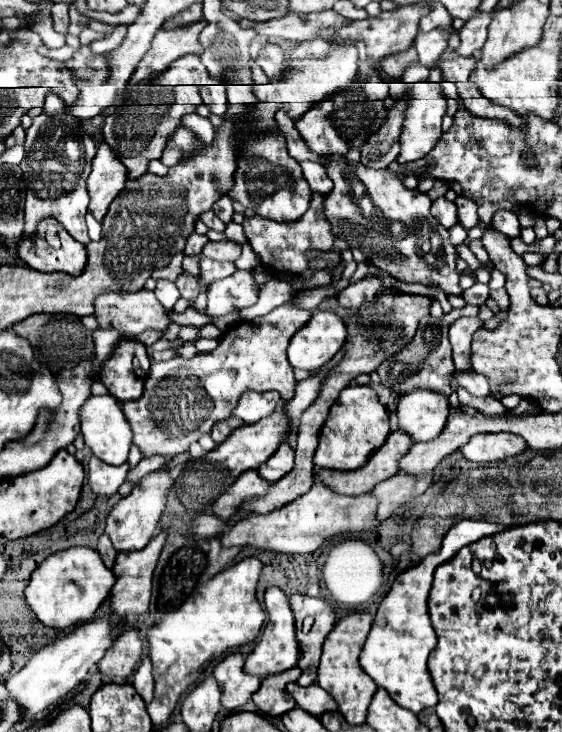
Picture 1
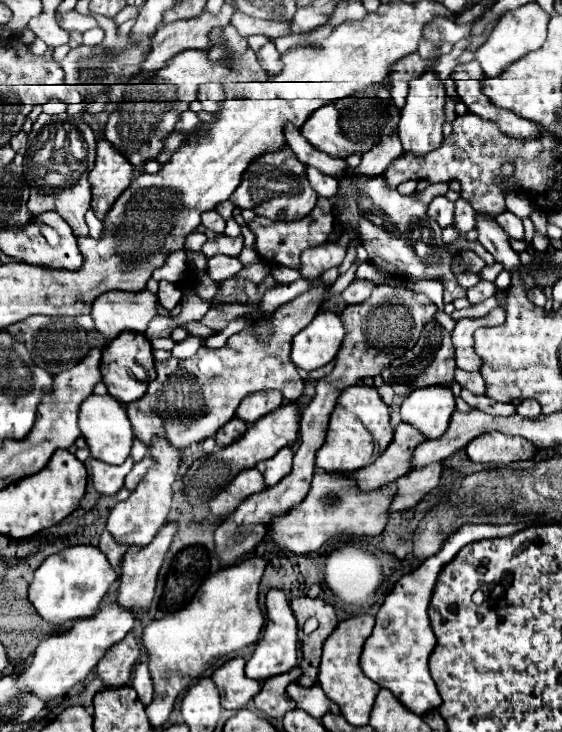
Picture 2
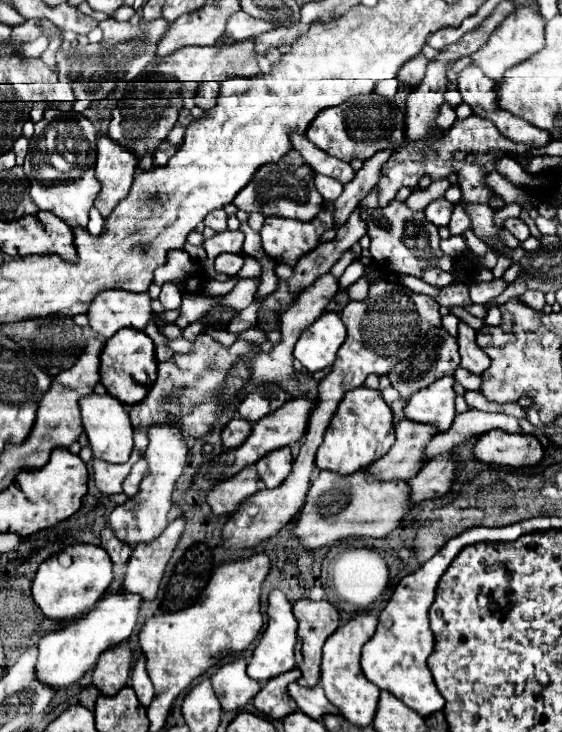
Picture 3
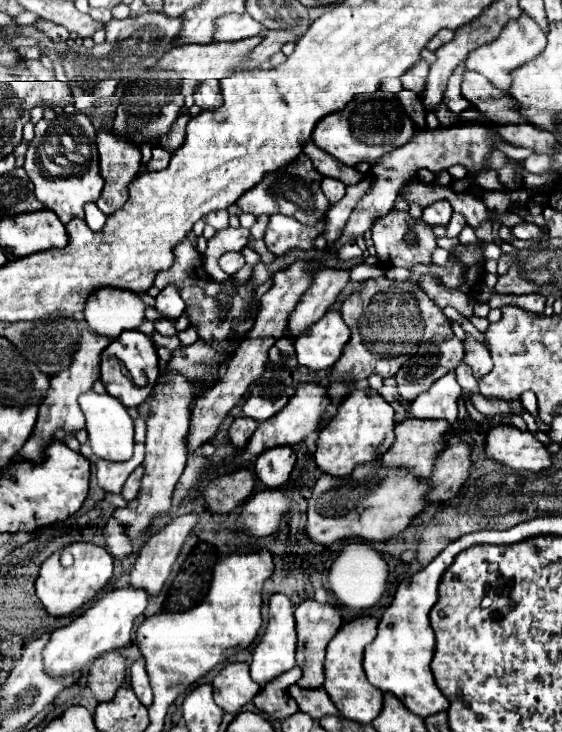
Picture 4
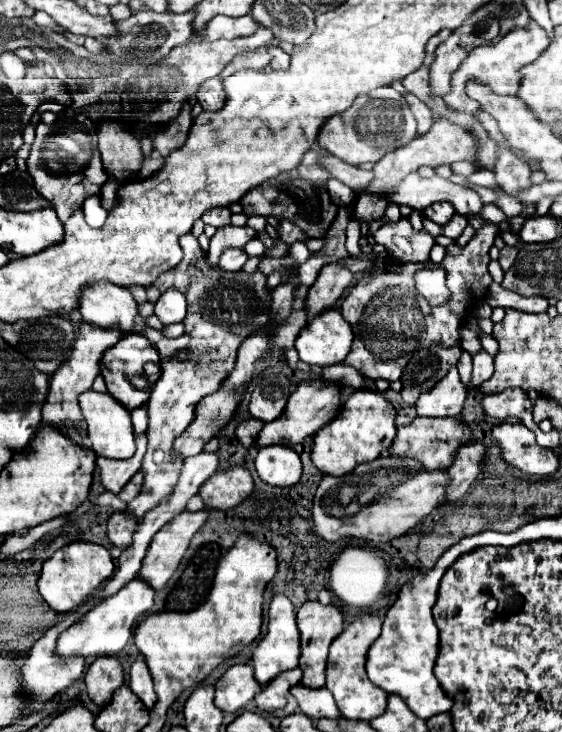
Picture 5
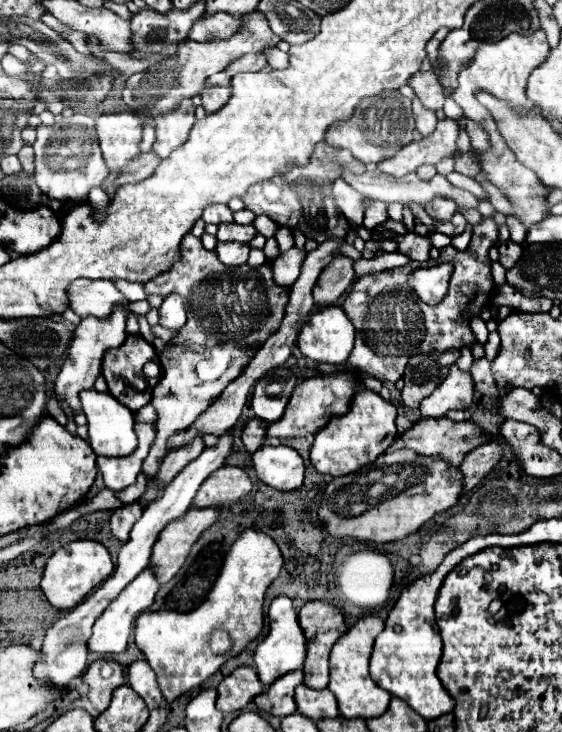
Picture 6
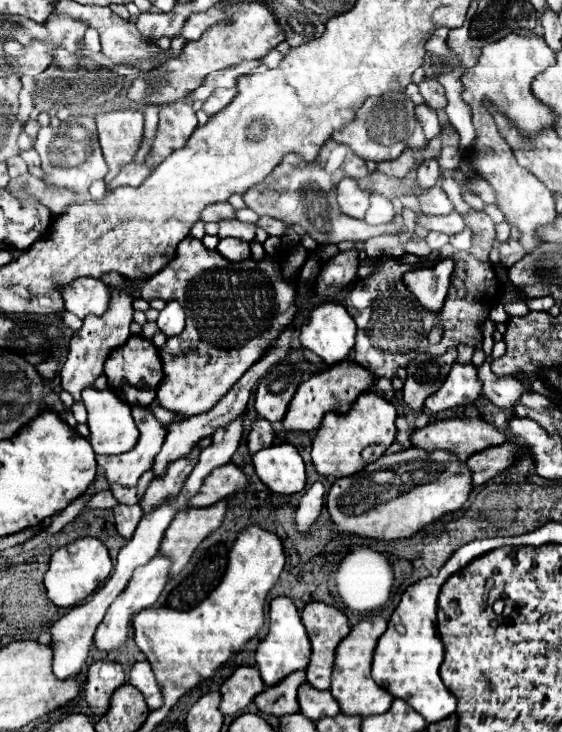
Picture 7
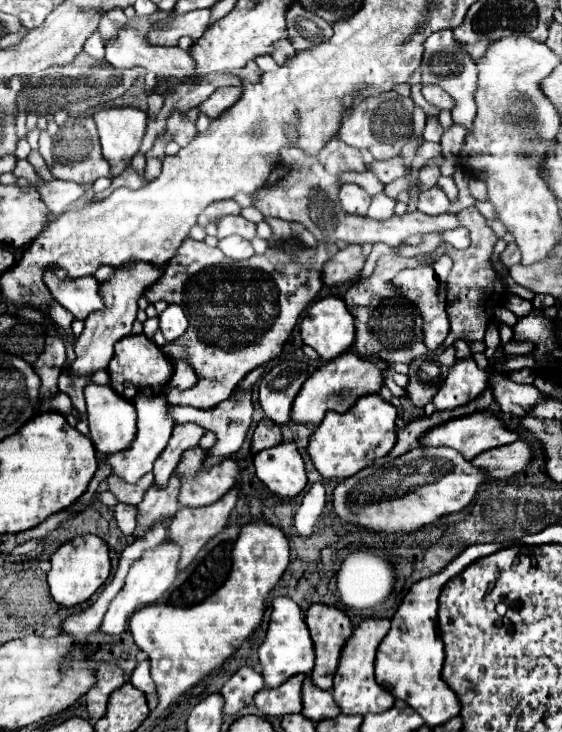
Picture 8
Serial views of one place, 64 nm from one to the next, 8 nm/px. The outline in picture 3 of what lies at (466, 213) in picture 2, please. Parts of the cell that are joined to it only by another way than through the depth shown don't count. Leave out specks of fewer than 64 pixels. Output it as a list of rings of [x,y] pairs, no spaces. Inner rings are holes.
[[[462,206],[454,208],[452,218],[450,218],[450,224],[448,224],[450,234],[452,234],[452,236],[462,234],[462,232],[464,232],[464,230],[468,230],[468,228],[470,228],[470,218],[468,218],[468,214],[464,212],[464,208],[462,208]]]

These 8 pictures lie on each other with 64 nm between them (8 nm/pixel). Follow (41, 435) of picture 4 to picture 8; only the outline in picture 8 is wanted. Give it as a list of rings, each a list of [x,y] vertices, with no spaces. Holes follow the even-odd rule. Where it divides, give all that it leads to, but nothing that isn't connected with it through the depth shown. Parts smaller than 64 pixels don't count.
[[[132,264],[132,268],[116,268],[114,274],[106,282],[102,282],[100,296],[104,296],[104,312],[92,312],[92,316],[84,320],[86,328],[76,340],[76,360],[70,366],[70,374],[74,378],[92,376],[96,370],[108,366],[114,344],[130,334],[132,322],[136,320],[138,312],[138,298],[144,294],[144,288],[150,288],[150,284],[162,276],[162,272],[164,268],[152,268],[152,264]]]

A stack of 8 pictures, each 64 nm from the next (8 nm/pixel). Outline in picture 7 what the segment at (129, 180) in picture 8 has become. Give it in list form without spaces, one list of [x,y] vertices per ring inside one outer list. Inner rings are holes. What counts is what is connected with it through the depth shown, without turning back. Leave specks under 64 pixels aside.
[[[130,162],[130,164],[126,164],[124,168],[122,168],[122,172],[110,182],[110,190],[114,190],[114,188],[118,188],[118,186],[140,186],[146,178],[148,178],[148,174],[150,174],[150,168],[146,166],[146,164],[134,164],[134,162]]]

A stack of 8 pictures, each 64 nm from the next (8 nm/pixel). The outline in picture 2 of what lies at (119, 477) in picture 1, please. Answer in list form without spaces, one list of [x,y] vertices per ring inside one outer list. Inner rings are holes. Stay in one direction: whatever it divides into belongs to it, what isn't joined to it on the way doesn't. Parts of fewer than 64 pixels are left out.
[[[128,458],[124,464],[120,466],[112,466],[112,464],[104,464],[102,460],[90,460],[90,466],[92,466],[92,482],[94,482],[94,488],[100,492],[100,494],[116,494],[122,484],[124,484],[124,478],[126,474],[132,470],[134,466],[134,460]]]

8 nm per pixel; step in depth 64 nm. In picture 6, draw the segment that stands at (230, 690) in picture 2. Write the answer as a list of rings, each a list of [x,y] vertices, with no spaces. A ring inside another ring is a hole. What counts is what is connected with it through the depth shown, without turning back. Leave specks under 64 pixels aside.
[[[240,666],[220,682],[216,708],[220,712],[242,710],[262,690],[264,690],[264,686],[260,684],[256,670],[250,666]]]

